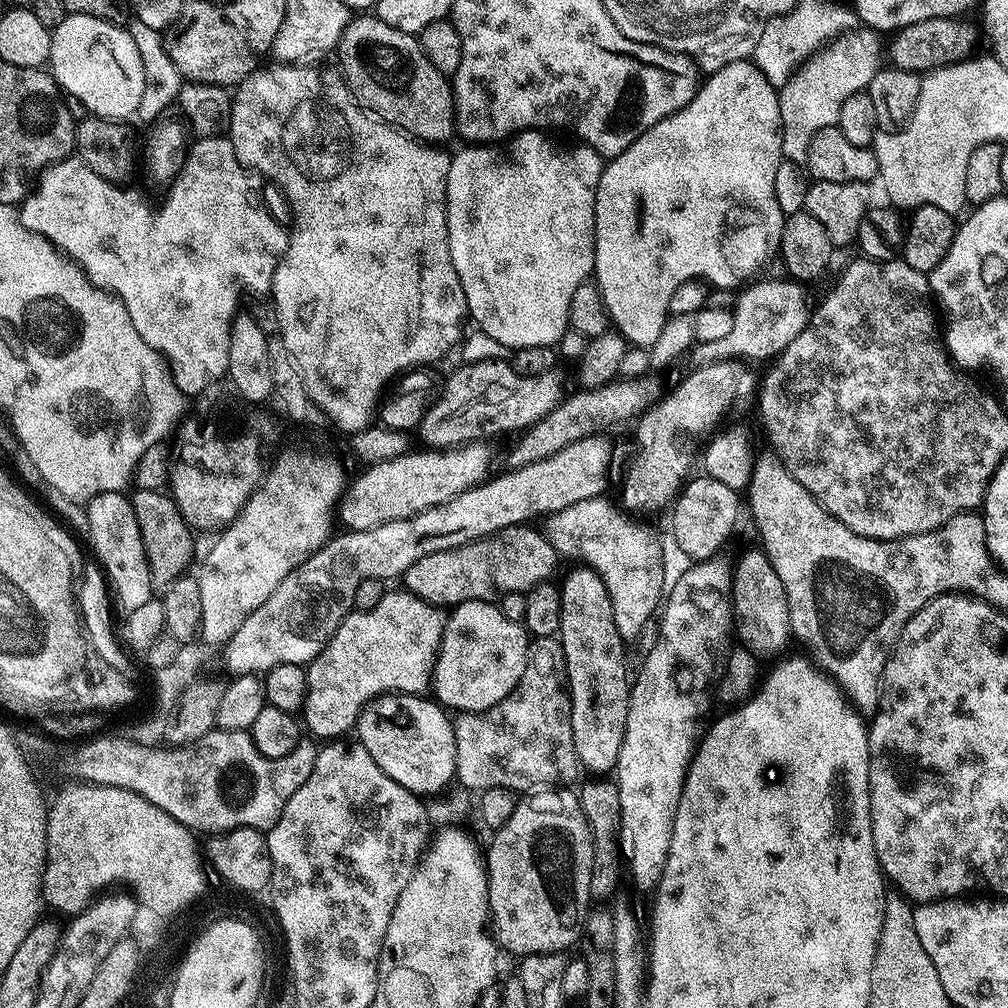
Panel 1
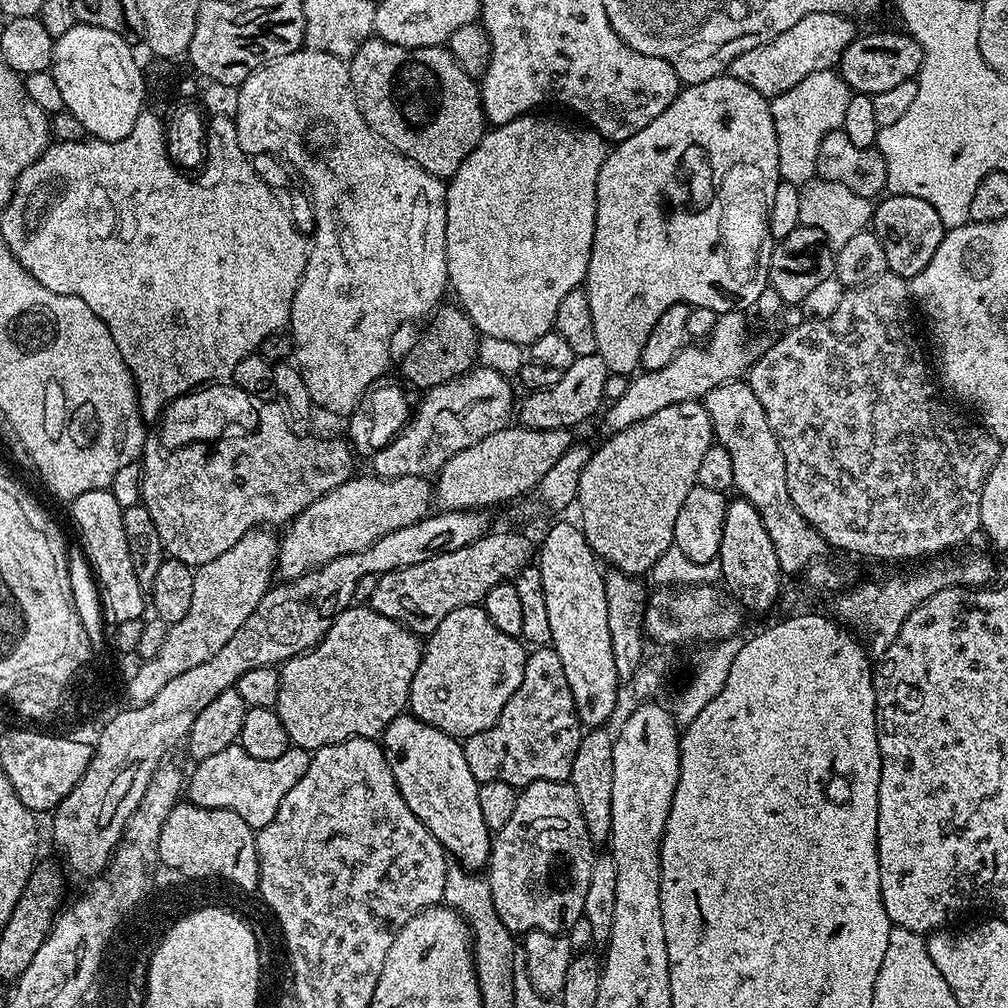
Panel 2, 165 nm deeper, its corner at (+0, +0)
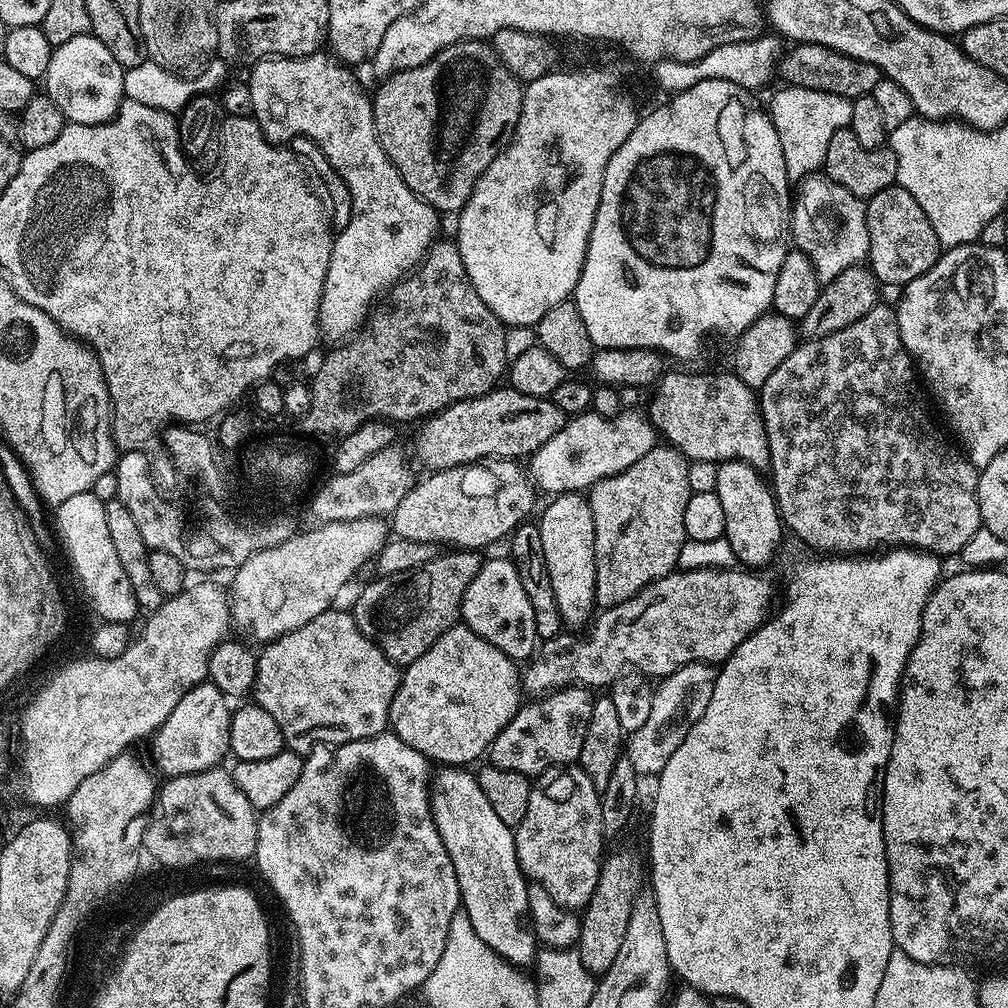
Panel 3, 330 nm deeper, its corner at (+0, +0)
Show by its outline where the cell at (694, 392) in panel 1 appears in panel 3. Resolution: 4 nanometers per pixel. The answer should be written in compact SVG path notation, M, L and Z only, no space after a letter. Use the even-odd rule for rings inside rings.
M657 446L642 454L634 466L613 476L604 476L587 489L590 514L594 518L596 602L601 609L618 606L641 592L647 584L677 571L678 554L686 539L686 502L690 502L693 493L686 479L689 463L689 457L680 449Z

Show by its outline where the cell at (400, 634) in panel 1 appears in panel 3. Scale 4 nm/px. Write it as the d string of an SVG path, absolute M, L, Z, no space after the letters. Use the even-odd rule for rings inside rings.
M351 611L318 614L306 626L269 640L261 648L264 649L259 649L256 657L254 700L278 722L278 730L282 730L284 743L291 751L307 754L321 746L365 740L389 727L390 702L394 702L402 672L373 640L358 630Z

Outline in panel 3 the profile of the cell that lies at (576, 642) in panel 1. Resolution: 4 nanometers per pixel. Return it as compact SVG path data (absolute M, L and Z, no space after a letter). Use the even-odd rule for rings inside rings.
M562 492L552 500L538 517L542 534L542 554L554 588L554 602L558 604L560 619L569 629L580 630L593 619L596 602L596 567L594 566L594 518L590 514L587 495Z

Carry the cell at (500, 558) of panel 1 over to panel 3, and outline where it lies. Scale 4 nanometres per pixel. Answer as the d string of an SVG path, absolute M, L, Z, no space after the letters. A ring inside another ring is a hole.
M448 550L408 572L381 575L364 586L362 596L351 610L358 630L373 640L397 666L422 658L443 632L457 623L466 586L474 582L481 563L479 551Z

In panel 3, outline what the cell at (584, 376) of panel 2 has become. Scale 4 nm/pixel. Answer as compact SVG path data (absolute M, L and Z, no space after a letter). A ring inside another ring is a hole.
M500 386L484 396L452 404L443 412L427 417L419 425L421 428L416 436L416 452L428 470L475 464L477 460L489 458L528 458L543 444L550 442L550 438L554 438L554 434L562 430L565 422L566 413L555 399L547 396L532 397L530 394L520 393L514 387Z

